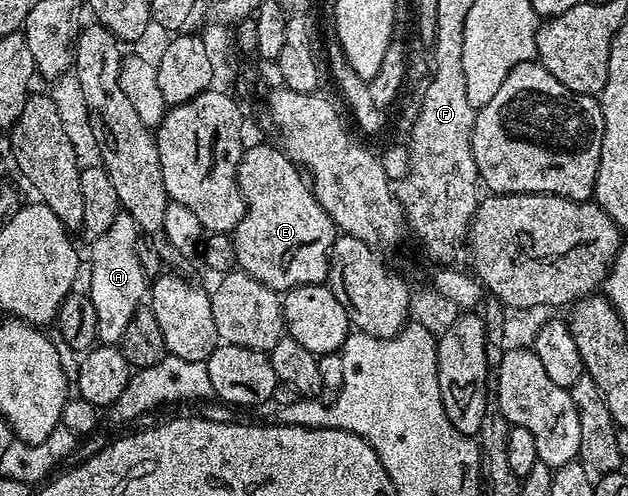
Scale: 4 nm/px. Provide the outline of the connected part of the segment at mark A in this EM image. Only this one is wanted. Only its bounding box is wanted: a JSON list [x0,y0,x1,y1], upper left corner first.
[87,211,147,345]

